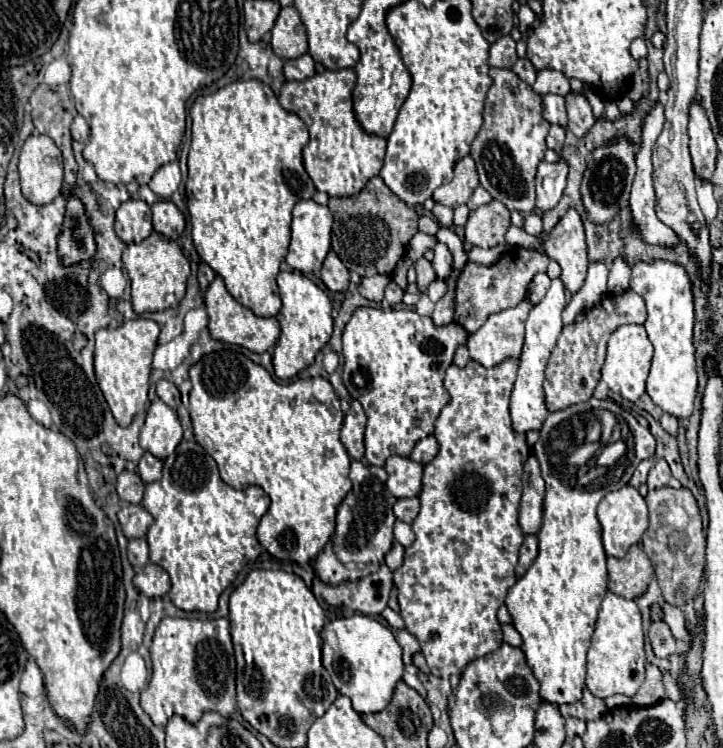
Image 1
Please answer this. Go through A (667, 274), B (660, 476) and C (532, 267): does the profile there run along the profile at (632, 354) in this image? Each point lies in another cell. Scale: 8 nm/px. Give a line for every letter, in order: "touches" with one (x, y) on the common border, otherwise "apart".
A: touches (651, 358)
B: apart
C: apart

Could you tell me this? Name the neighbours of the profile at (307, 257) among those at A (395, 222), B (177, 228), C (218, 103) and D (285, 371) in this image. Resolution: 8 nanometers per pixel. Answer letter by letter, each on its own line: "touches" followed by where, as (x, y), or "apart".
A: touches (332, 224)
B: apart
C: touches (290, 227)
D: touches (297, 270)

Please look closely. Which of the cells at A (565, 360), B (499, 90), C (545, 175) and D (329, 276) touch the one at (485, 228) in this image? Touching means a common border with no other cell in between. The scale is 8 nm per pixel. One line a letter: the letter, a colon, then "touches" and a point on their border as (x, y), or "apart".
A: apart
B: touches (502, 203)
C: apart
D: apart

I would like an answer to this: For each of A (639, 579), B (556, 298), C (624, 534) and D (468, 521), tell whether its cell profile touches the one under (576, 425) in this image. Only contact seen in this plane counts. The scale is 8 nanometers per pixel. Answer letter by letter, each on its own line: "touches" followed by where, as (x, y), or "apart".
A: touches (607, 574)
B: touches (544, 421)
C: touches (599, 520)
D: touches (507, 591)

